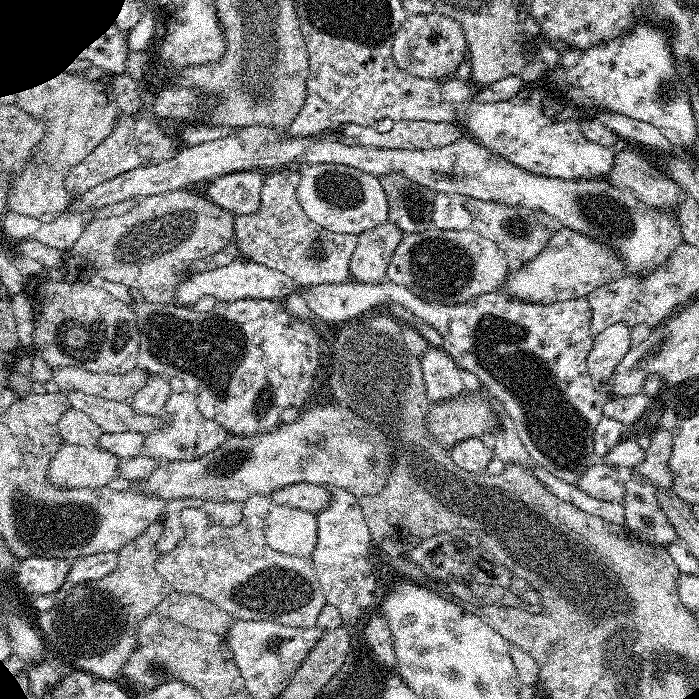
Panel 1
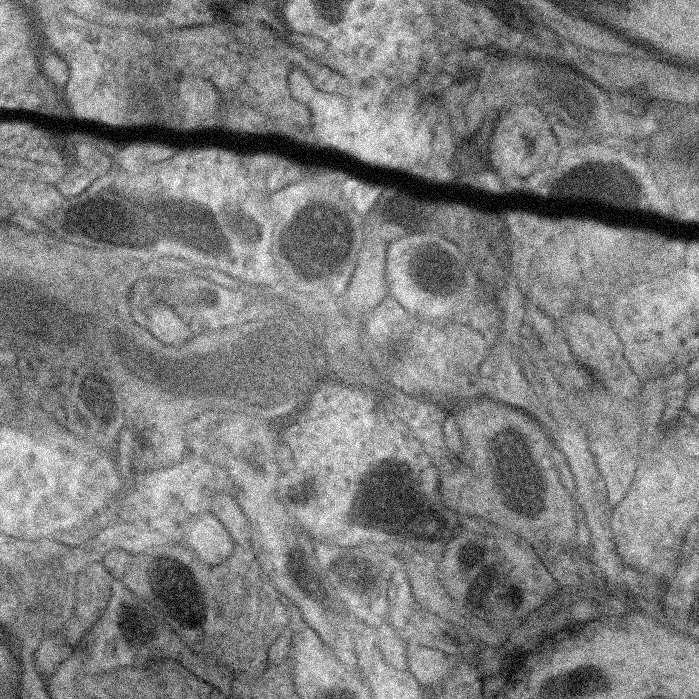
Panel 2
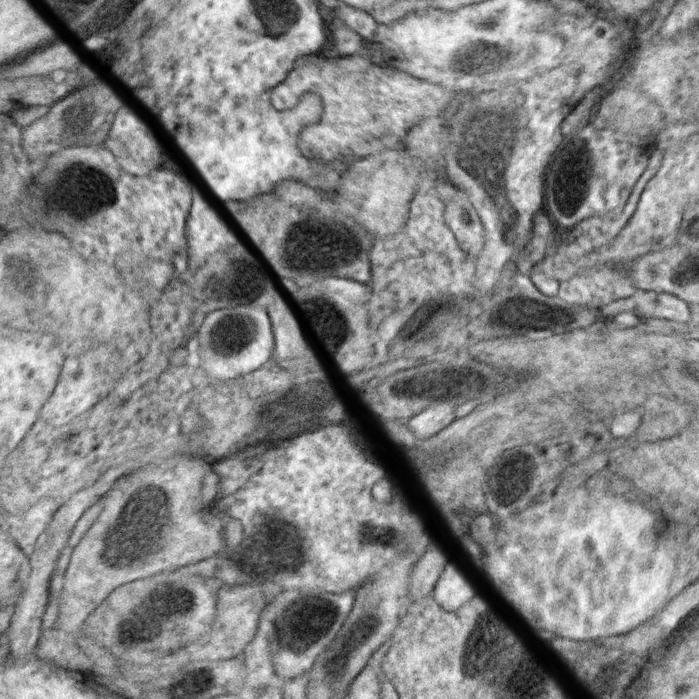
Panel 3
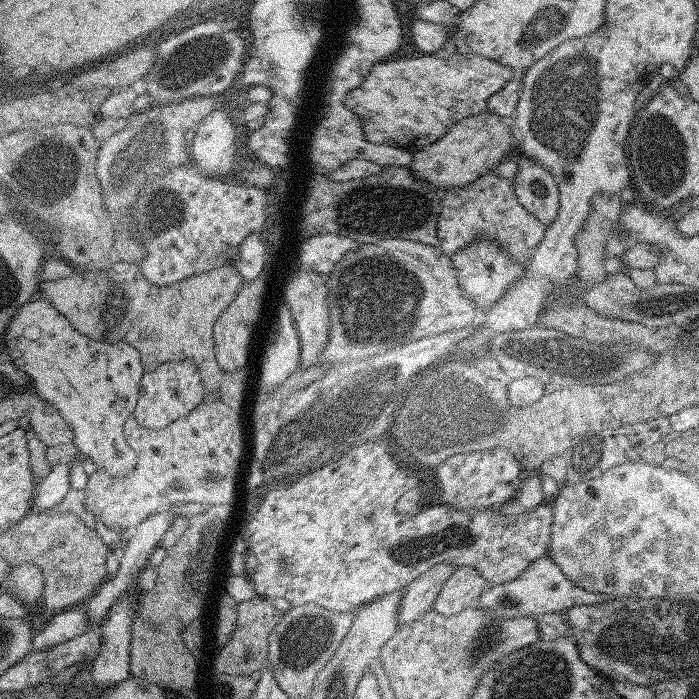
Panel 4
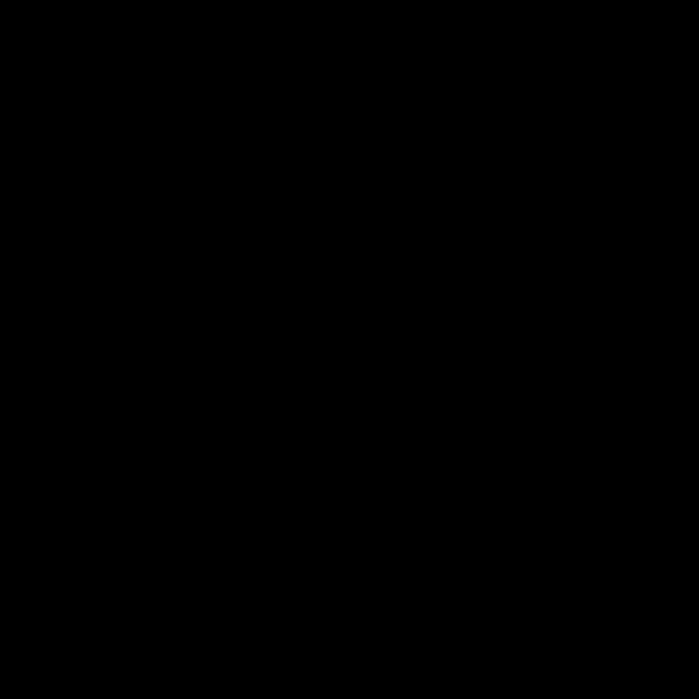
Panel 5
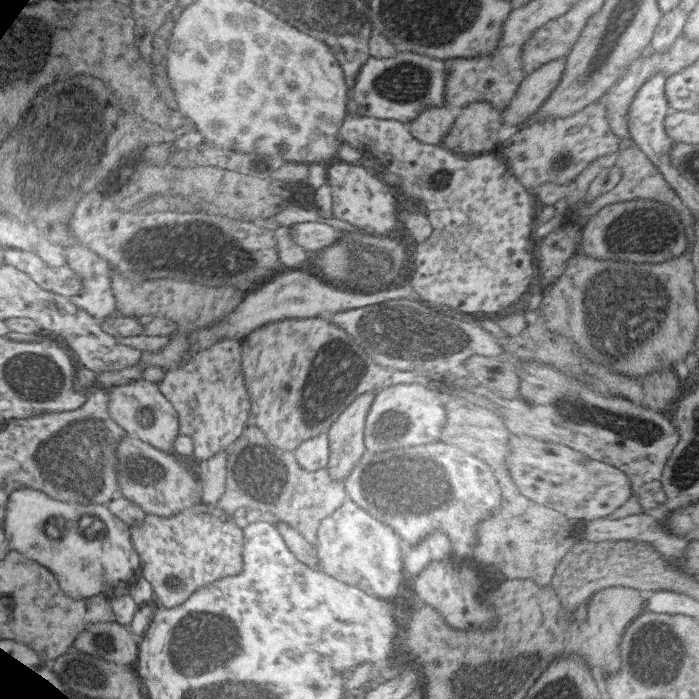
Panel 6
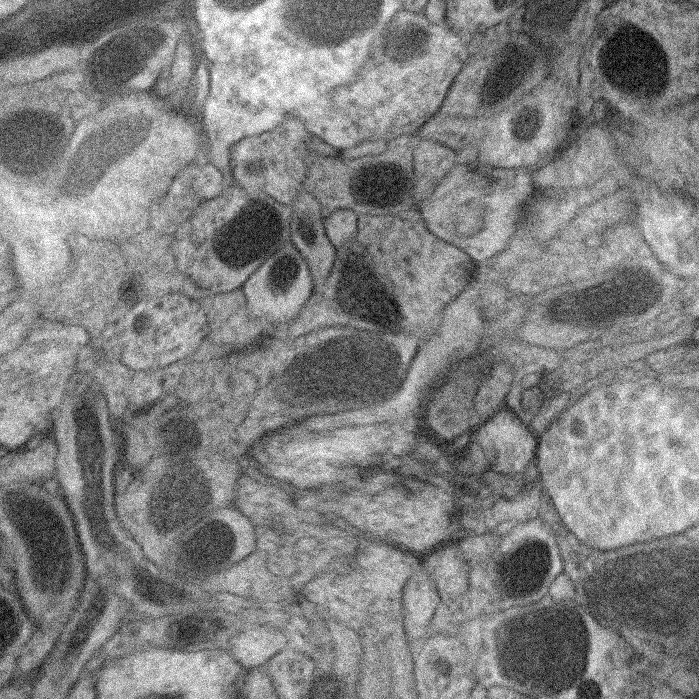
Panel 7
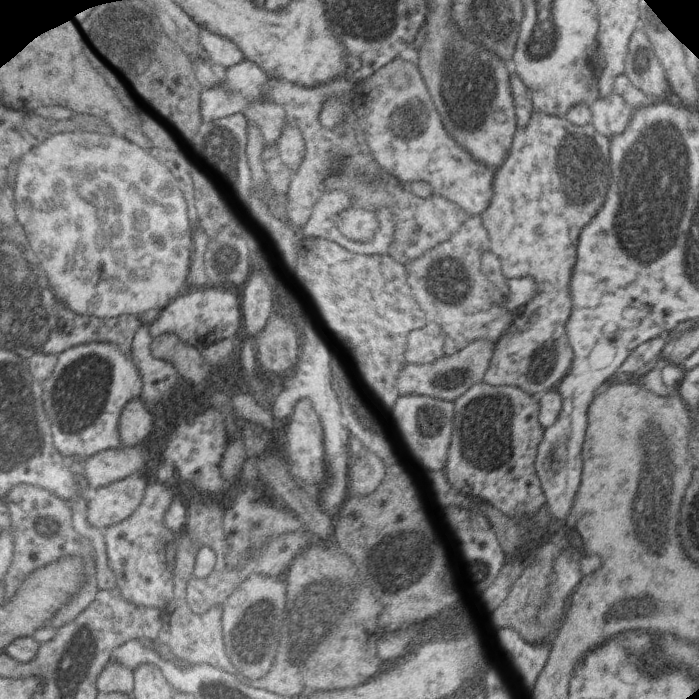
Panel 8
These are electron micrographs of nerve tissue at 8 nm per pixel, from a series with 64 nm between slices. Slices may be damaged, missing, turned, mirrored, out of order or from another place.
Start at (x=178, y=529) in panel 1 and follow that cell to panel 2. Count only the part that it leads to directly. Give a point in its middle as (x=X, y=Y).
(x=279, y=650)

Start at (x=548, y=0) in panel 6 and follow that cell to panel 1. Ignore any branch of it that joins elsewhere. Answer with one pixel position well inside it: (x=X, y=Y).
(x=239, y=571)

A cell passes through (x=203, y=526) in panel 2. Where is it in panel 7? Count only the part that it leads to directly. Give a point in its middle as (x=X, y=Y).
(x=477, y=550)

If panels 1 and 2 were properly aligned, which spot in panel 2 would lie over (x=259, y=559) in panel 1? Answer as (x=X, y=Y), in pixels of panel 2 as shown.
(x=203, y=582)

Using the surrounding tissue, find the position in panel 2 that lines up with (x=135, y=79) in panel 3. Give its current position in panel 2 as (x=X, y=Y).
(x=481, y=41)

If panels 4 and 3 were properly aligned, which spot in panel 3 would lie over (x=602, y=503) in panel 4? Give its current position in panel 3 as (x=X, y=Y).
(x=530, y=526)

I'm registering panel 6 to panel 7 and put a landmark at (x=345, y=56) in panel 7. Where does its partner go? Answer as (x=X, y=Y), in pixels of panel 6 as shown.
(x=224, y=600)

